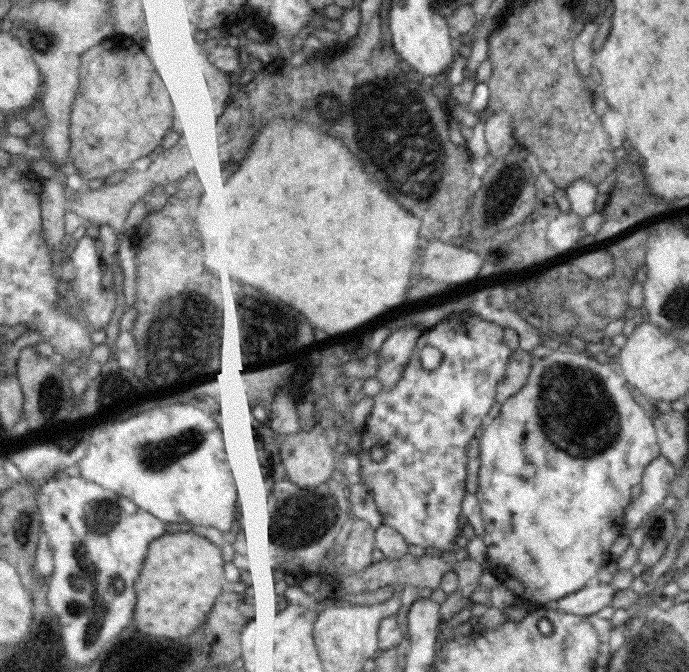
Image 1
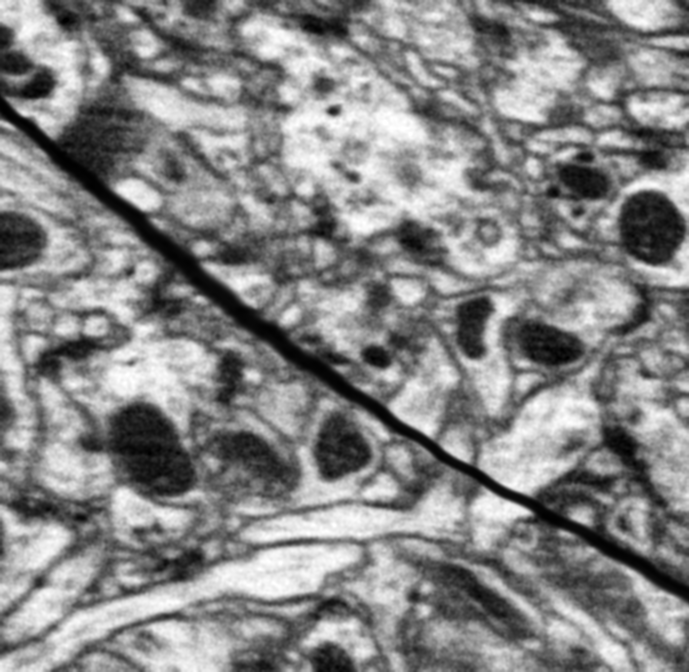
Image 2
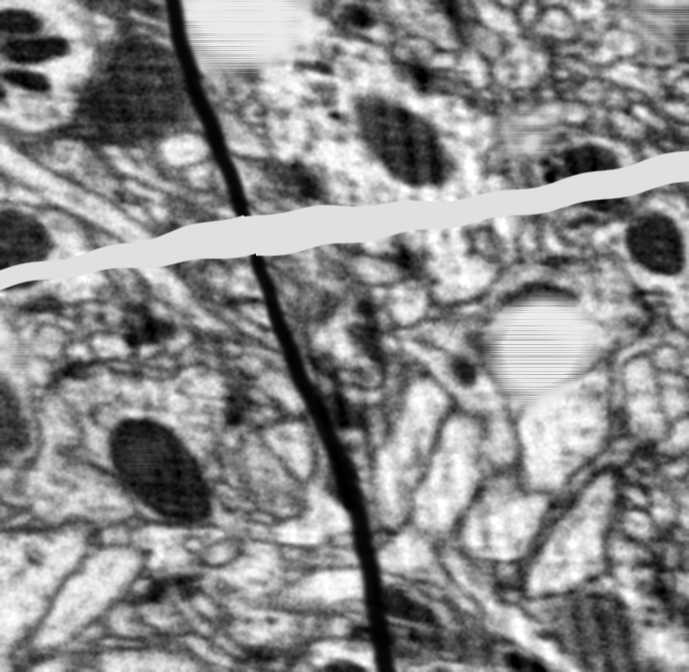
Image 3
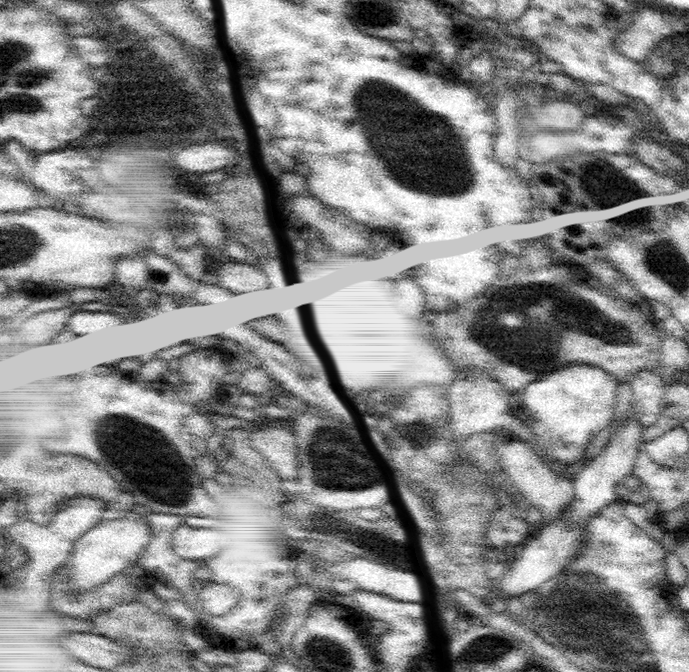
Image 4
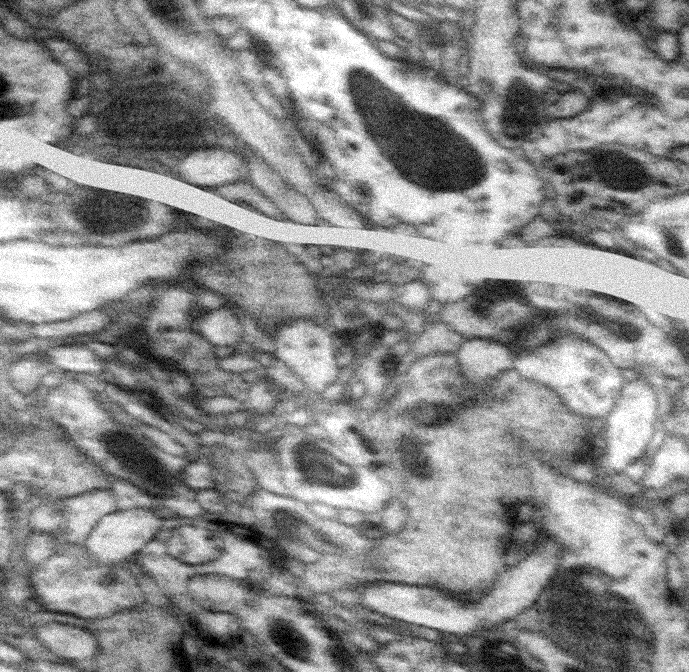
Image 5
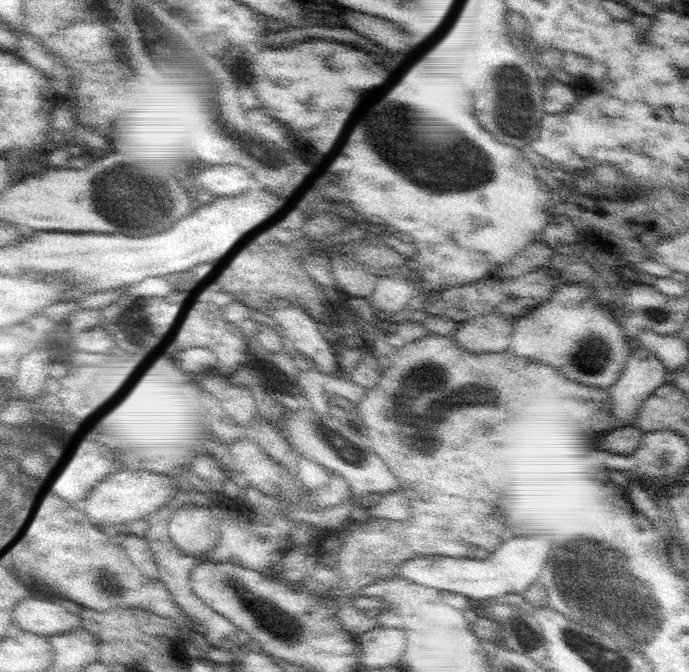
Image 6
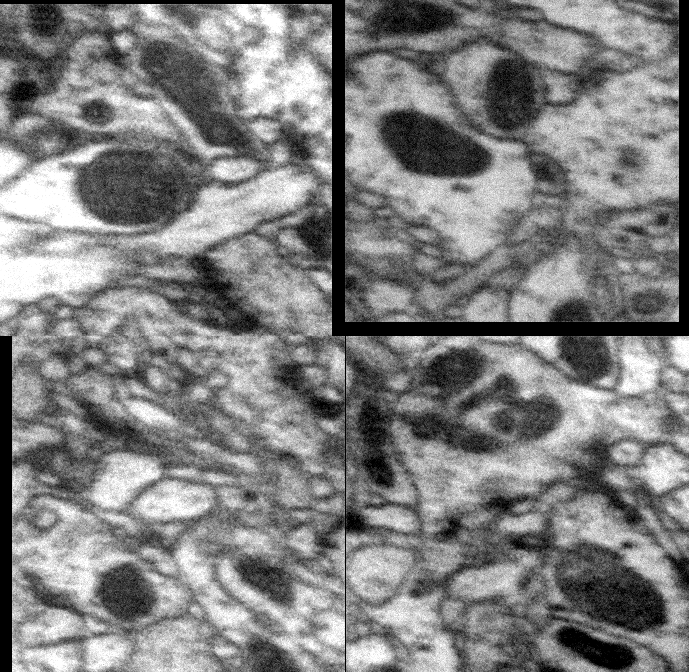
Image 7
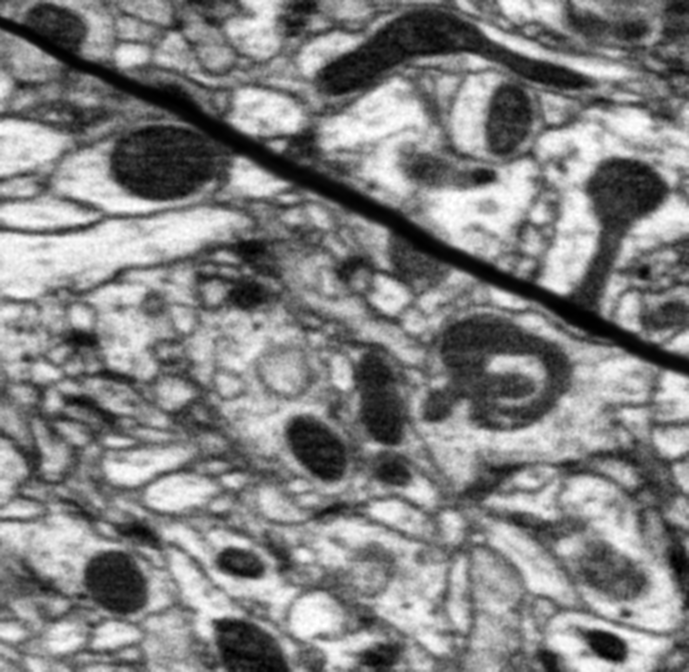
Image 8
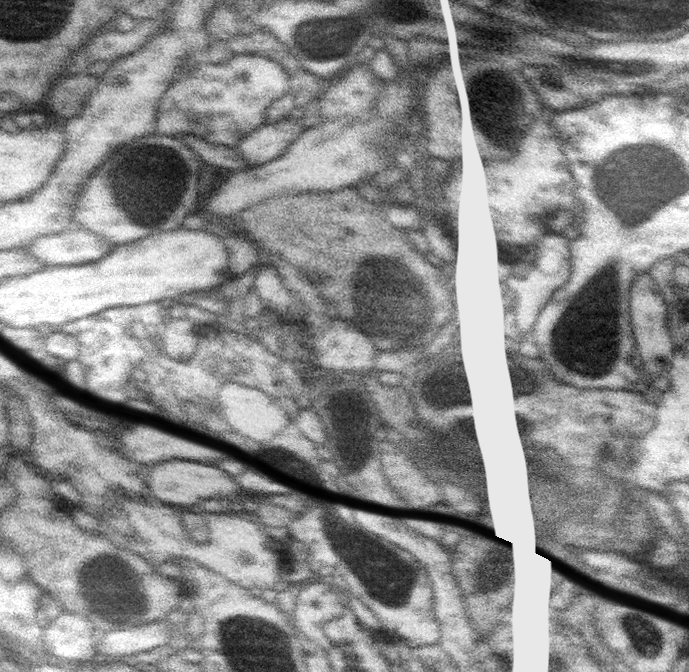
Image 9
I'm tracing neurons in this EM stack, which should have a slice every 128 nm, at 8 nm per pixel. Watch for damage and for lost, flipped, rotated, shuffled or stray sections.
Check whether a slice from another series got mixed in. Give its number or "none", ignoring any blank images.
1

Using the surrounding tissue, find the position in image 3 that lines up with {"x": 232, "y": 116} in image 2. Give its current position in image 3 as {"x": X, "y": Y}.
{"x": 214, "y": 85}

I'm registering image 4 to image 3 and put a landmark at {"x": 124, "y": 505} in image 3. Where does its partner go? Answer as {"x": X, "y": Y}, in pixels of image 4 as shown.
{"x": 112, "y": 496}

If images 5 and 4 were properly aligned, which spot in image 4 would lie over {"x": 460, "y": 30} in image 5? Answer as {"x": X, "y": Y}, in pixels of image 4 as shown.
{"x": 471, "y": 21}

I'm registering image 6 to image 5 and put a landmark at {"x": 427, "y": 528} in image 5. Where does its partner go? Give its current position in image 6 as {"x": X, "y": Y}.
{"x": 427, "y": 505}

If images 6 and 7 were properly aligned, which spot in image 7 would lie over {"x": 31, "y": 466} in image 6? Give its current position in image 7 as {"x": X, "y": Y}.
{"x": 31, "y": 461}

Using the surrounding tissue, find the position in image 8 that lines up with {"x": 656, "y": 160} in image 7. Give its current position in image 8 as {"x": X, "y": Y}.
{"x": 656, "y": 188}

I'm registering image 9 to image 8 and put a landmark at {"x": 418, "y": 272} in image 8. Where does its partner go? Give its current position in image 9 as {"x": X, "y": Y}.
{"x": 398, "y": 321}

